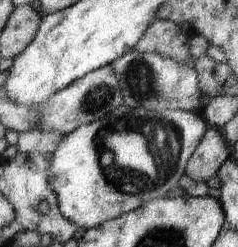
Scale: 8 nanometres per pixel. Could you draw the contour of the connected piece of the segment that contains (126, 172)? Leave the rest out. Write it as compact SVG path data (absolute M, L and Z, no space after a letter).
M121 103L105 115L105 119L80 125L70 134L62 136L56 150L51 153L48 184L55 194L59 213L77 229L91 229L106 221L136 210L147 200L165 197L184 175L187 160L195 151L208 126L193 111L165 109L151 111L130 108Z

